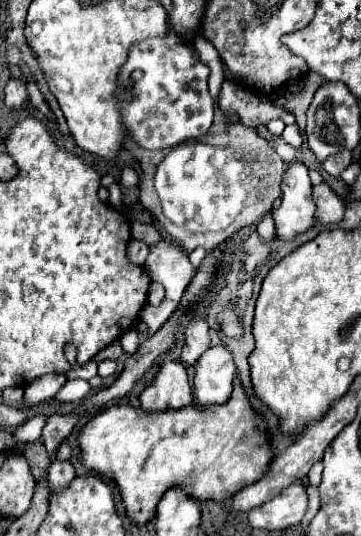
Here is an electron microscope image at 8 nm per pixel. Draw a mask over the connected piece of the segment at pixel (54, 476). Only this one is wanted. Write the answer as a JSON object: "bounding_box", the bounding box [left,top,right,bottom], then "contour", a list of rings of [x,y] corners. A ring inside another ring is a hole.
{"bounding_box":[48,460,74,498],"contour":[[[54,460],[50,470],[48,470],[48,488],[50,488],[50,498],[58,494],[60,490],[66,490],[70,482],[74,480],[74,468],[66,460]]]}

